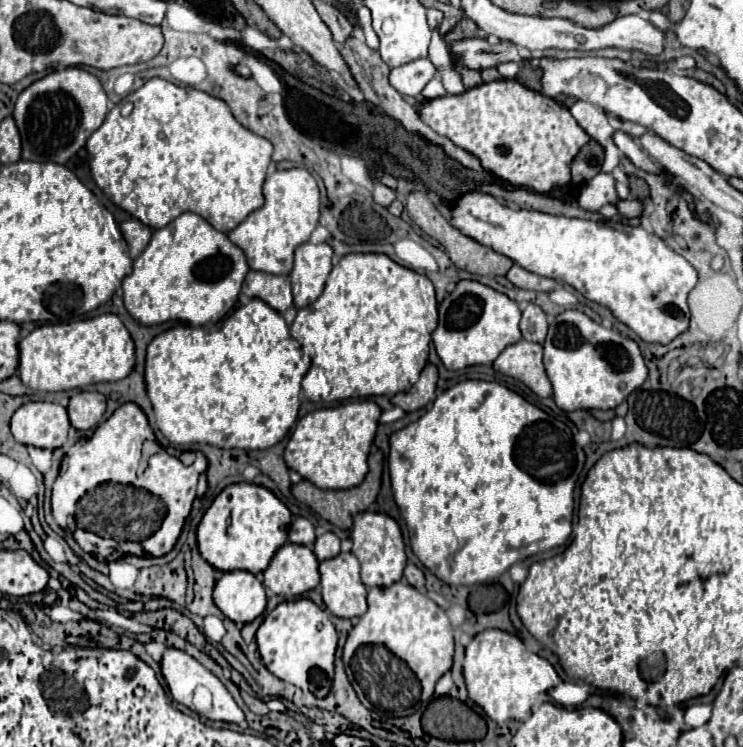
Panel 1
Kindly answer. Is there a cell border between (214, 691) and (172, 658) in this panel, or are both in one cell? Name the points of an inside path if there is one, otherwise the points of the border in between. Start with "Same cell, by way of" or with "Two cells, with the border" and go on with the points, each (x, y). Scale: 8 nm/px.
Same cell, by way of (214, 689)

